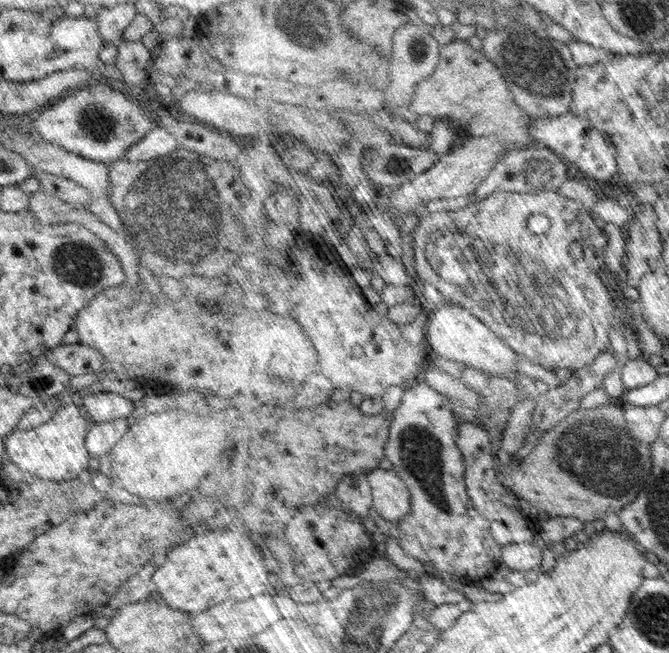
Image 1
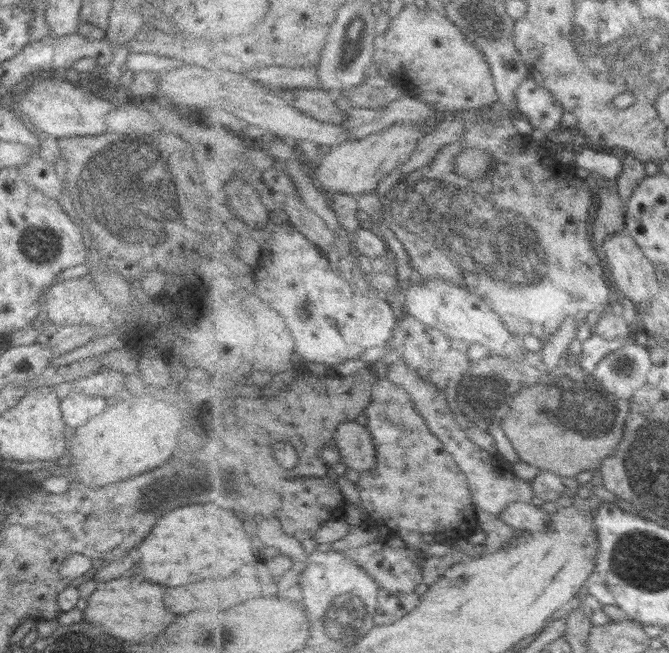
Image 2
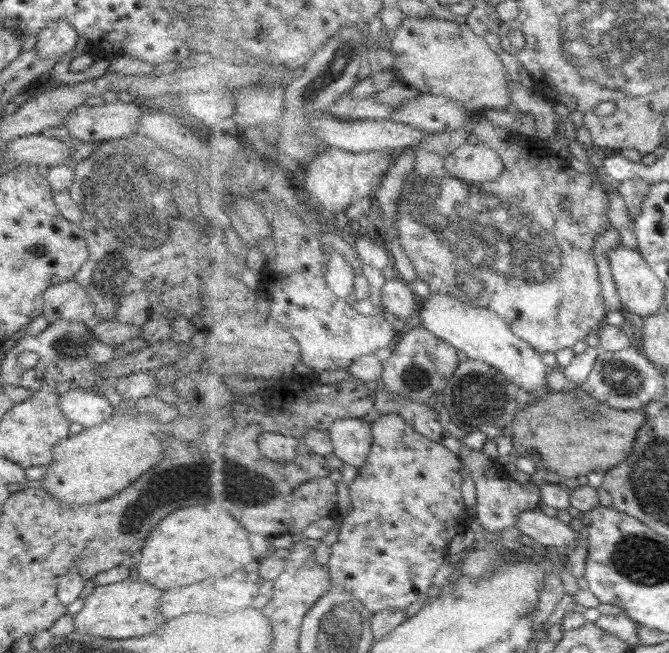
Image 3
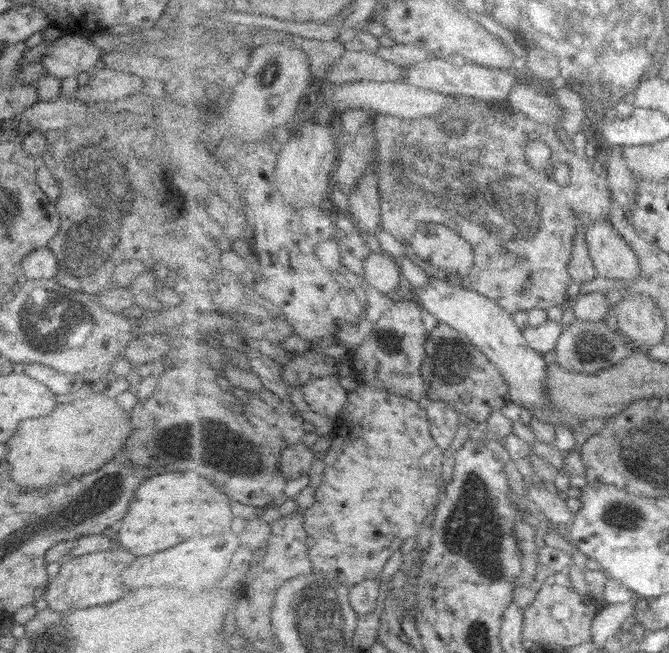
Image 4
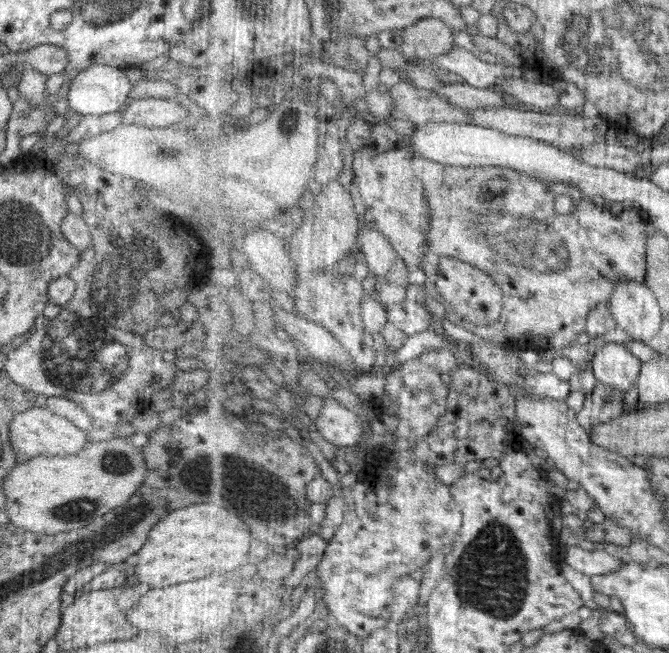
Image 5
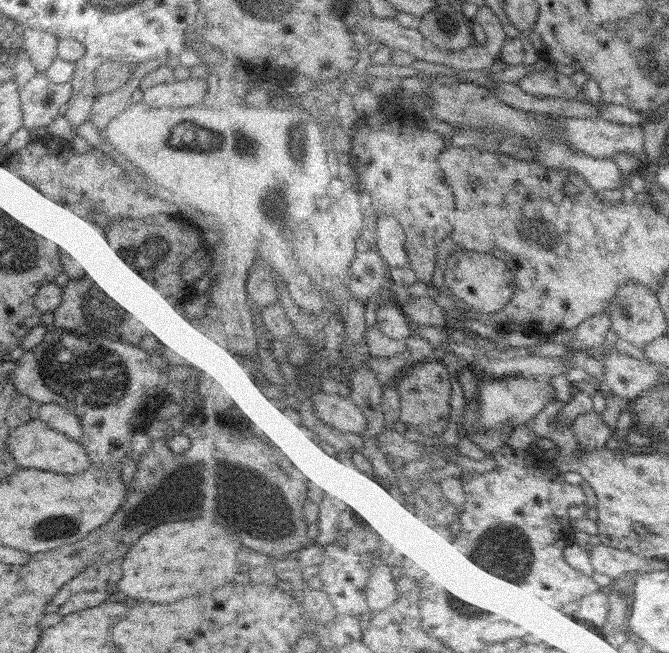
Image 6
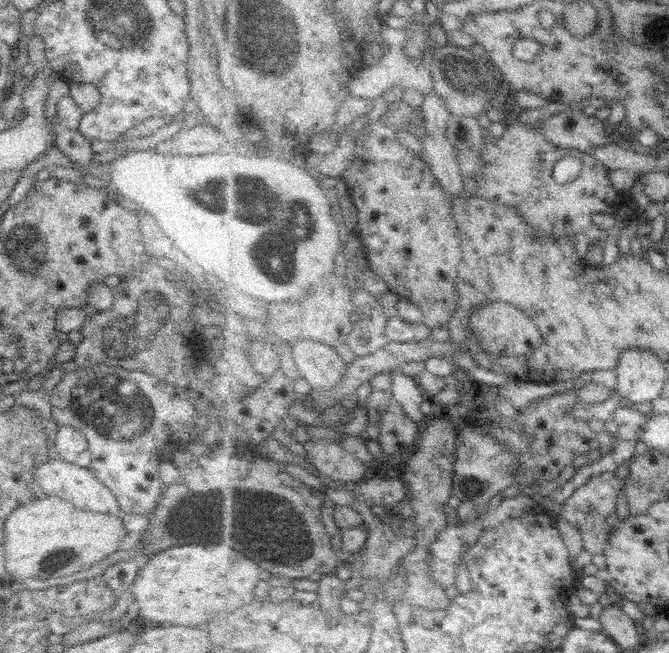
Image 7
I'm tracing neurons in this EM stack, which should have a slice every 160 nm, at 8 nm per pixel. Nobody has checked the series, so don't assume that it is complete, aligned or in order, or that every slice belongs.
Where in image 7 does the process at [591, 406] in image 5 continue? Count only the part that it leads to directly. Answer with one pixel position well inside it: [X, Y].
[590, 508]

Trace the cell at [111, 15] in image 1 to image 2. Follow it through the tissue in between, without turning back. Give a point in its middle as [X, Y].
[63, 14]

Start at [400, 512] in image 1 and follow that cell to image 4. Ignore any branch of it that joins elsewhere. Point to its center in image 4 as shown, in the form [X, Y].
[326, 396]

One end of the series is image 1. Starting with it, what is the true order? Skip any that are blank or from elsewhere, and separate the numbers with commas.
1, 2, 3, 4, 5, 6, 7

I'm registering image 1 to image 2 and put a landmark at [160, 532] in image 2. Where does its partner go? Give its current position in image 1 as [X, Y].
[179, 559]

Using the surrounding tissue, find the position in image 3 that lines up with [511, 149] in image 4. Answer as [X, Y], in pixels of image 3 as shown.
[537, 190]

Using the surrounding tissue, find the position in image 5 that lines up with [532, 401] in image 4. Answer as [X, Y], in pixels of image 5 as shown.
[554, 442]

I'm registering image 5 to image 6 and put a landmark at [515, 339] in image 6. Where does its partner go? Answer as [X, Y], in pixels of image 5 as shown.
[509, 348]

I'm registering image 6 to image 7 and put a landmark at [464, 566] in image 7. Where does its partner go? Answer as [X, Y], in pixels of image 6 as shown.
[463, 516]

